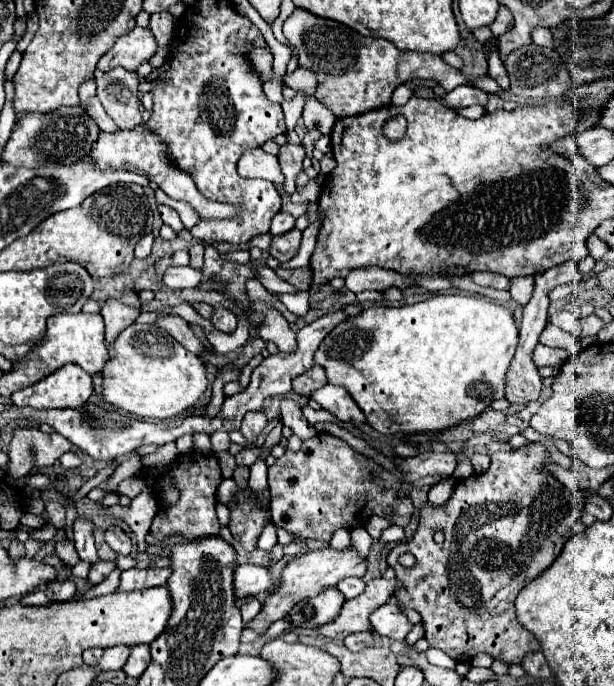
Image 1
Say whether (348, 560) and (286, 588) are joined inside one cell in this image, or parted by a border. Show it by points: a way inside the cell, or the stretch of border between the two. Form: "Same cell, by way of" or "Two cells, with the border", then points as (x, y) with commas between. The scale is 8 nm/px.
Same cell, by way of (305, 579), (290, 589)

